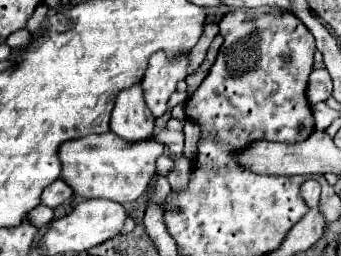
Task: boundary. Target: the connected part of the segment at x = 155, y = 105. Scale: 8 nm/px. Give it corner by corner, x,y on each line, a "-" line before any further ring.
155,52
149,60
149,68
141,80
143,98
153,118
161,118
167,112
169,96
177,90
177,82
187,76
189,56
169,60
163,52

